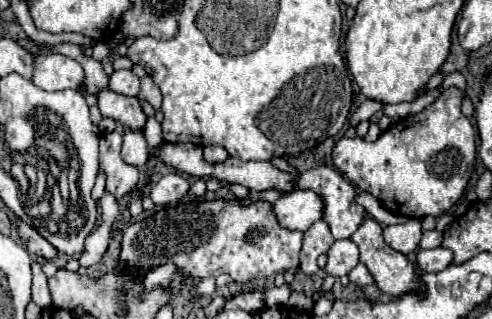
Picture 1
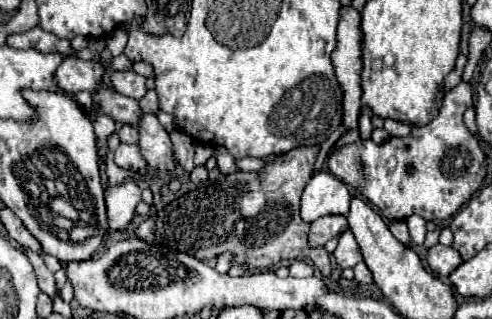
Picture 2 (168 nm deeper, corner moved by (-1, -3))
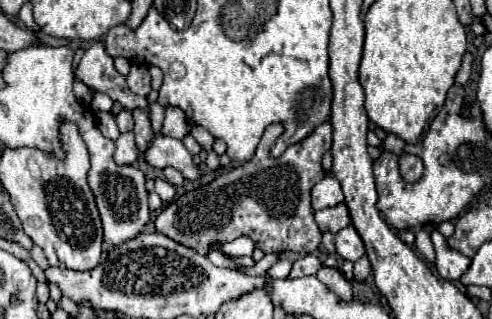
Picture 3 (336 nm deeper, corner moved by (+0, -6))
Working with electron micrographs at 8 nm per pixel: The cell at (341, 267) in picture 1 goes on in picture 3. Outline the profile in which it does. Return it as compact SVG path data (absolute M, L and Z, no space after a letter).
M352 224L342 228L340 232L336 232L336 252L344 260L350 260L350 262L356 262L358 258L364 256L364 252L366 252L364 242Z

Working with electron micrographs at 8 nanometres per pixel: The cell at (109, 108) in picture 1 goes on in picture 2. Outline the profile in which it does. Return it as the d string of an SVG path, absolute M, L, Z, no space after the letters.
M143 113L137 131L139 131L141 155L147 161L147 165L155 171L173 169L175 161L171 153L171 141L163 125L157 121L157 117L153 113Z

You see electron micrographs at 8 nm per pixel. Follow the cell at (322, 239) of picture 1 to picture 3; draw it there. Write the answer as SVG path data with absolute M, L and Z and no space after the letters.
M344 202L336 204L332 208L324 208L324 210L316 212L316 224L320 226L322 232L330 230L332 234L336 234L338 230L348 226L350 222L352 222L350 220L350 212L348 212L348 206Z

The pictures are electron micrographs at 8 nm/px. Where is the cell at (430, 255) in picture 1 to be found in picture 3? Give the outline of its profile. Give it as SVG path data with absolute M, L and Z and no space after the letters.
M435 229L430 232L430 237L434 250L436 250L436 268L438 268L438 274L444 278L444 280L458 280L470 266L470 258L452 250L448 244L446 244L446 238Z

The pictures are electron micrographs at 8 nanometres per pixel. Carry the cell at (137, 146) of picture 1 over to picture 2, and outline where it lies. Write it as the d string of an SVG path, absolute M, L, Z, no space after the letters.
M123 125L121 131L119 131L119 139L121 143L129 143L129 145L135 145L139 141L139 135L137 135L137 129L131 127L131 125Z

